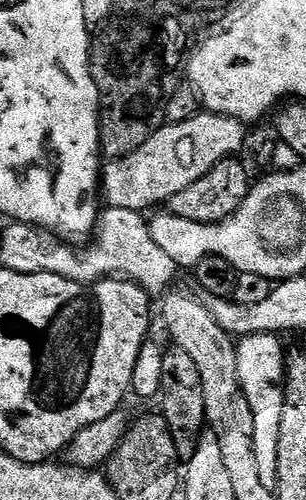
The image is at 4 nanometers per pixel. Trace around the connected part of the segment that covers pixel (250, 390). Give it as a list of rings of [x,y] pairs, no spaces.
[[[250,334],[239,339],[236,348],[236,359],[238,360],[238,380],[240,381],[240,387],[242,392],[246,396],[246,400],[250,404],[252,409],[252,415],[254,416],[254,436],[256,437],[257,451],[270,454],[270,456],[277,453],[277,446],[280,443],[280,425],[282,424],[282,410],[284,408],[284,356],[286,353],[285,343],[280,343],[281,339],[275,334]]]

